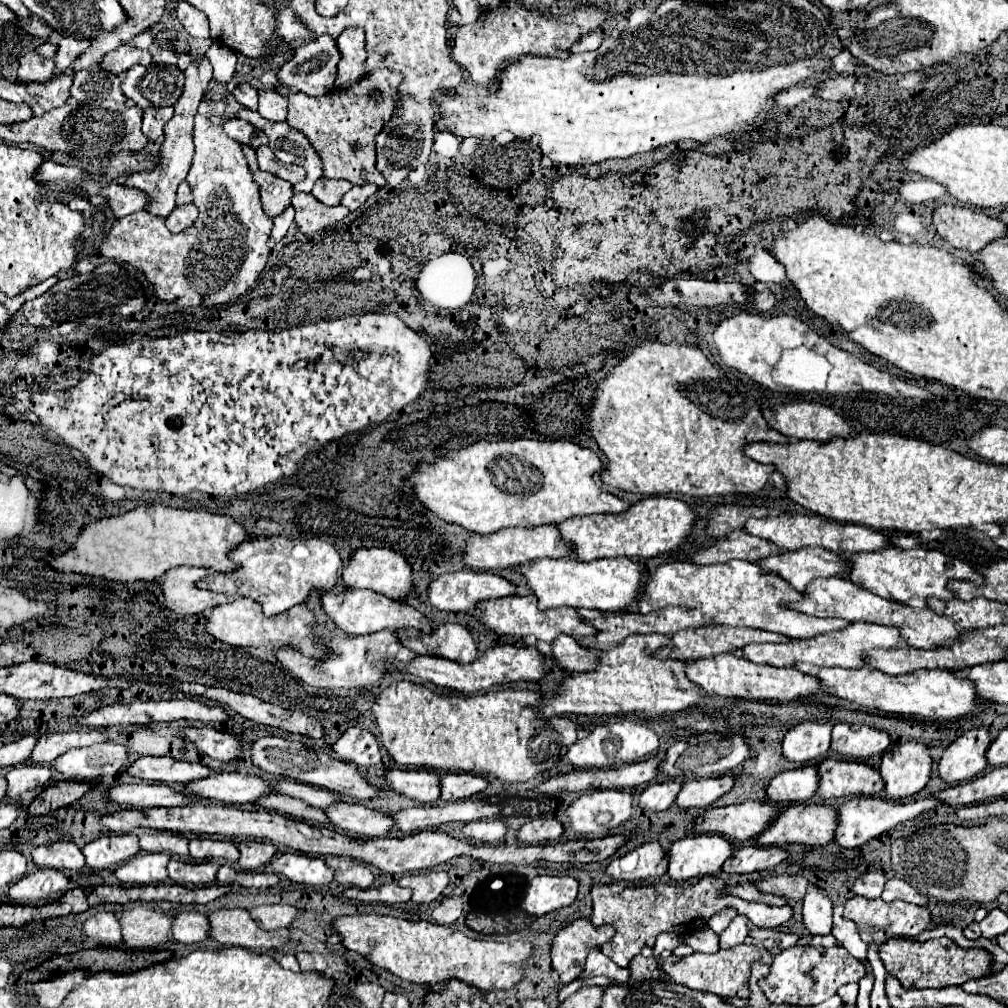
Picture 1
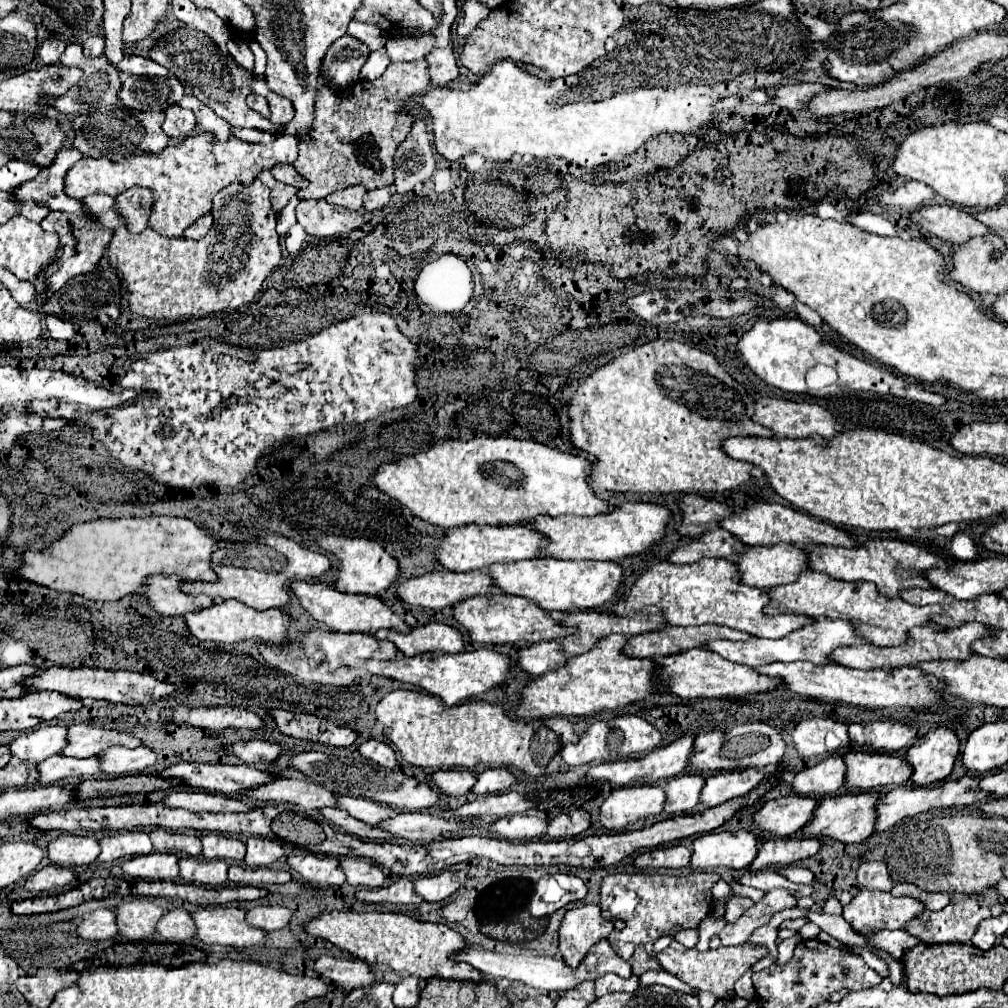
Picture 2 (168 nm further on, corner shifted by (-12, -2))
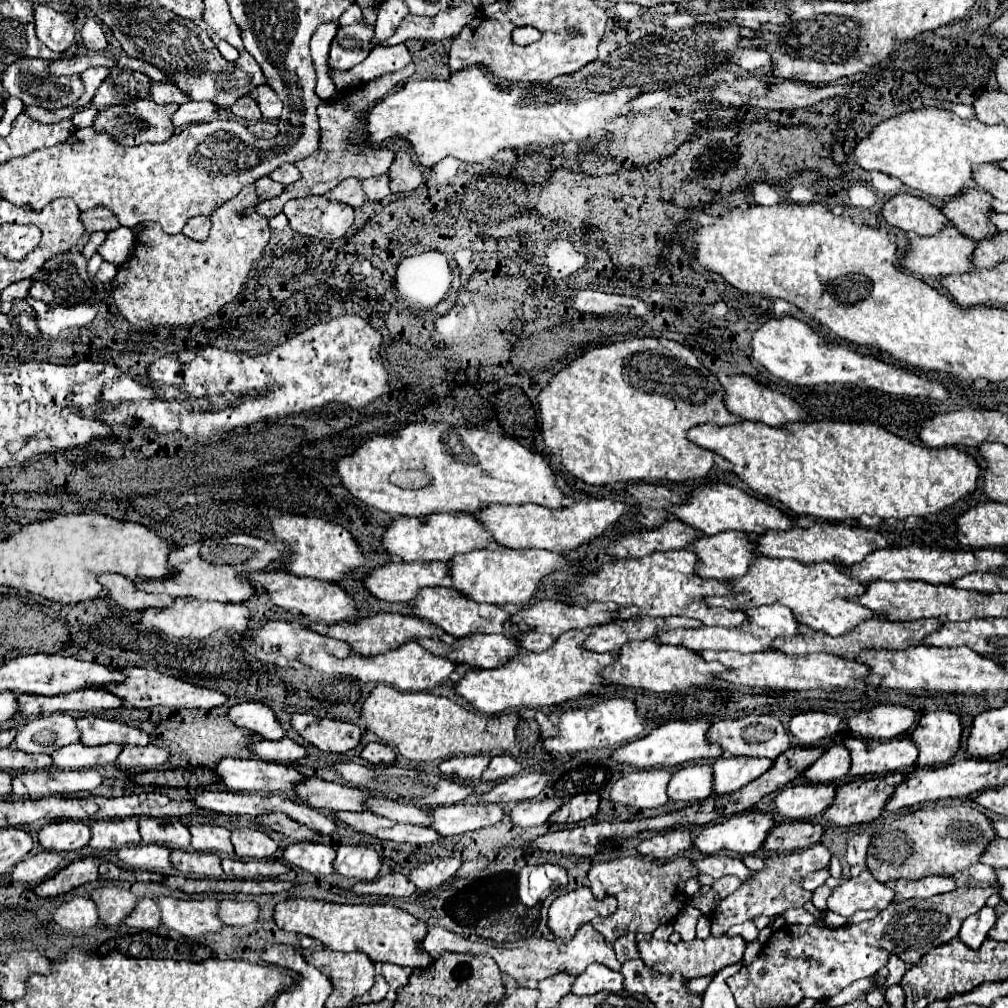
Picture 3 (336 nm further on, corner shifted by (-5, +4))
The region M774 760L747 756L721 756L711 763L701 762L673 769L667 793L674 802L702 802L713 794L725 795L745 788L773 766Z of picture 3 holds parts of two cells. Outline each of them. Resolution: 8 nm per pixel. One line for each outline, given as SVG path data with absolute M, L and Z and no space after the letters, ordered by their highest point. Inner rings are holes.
M721 756L711 762L714 794L745 788L773 766L774 760L747 756Z
M707 762L673 769L667 793L674 802L702 802L714 794L712 764Z

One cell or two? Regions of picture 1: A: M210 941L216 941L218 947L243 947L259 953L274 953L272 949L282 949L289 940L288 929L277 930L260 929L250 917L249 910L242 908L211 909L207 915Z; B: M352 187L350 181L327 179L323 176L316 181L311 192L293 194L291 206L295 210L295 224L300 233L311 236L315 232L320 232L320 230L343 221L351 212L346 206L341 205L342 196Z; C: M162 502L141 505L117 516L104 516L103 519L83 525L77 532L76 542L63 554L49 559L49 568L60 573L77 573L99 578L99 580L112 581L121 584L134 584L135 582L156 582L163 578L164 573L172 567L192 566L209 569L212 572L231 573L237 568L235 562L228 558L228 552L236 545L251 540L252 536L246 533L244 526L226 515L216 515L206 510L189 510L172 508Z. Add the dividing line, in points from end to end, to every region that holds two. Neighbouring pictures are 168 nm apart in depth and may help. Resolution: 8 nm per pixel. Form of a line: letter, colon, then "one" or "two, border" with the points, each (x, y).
A: one
B: two, border (311, 192), (323, 204), (340, 204)
C: one

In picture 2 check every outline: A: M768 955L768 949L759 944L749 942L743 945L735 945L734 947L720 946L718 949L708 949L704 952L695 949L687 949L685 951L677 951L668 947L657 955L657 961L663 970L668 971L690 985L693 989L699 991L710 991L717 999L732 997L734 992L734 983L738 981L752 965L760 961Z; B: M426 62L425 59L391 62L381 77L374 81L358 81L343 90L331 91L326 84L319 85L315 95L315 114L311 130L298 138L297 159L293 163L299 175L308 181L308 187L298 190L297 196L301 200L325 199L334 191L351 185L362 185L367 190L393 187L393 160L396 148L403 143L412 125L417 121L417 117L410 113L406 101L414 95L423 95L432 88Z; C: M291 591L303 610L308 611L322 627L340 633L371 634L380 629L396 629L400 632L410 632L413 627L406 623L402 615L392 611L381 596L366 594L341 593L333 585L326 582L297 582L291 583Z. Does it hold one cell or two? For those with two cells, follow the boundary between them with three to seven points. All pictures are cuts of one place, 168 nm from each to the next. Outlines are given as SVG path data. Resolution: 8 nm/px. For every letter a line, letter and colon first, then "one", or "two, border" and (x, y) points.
A: one
B: one
C: one

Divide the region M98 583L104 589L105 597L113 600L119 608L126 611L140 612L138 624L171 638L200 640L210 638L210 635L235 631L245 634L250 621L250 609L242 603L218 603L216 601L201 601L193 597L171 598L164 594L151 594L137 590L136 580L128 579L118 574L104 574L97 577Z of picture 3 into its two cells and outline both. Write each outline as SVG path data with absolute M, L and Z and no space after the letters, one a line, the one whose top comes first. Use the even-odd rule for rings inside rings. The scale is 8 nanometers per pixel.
M104 574L97 577L104 589L105 597L113 600L119 608L140 612L150 608L165 608L172 605L174 598L164 594L151 594L137 590L136 580L118 574Z
M176 597L172 605L165 608L150 608L140 611L138 624L171 638L200 640L210 638L210 635L235 631L245 634L250 621L250 609L242 603L218 603L216 601L201 601L193 597Z

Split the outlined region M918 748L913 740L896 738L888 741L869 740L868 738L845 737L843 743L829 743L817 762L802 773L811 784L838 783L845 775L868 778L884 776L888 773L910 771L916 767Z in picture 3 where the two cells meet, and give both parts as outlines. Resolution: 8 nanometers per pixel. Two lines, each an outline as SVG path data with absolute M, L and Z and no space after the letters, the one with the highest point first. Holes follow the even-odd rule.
M846 736L843 744L852 759L850 775L855 777L884 776L916 767L918 748L905 737L878 741Z
M829 743L817 762L802 773L811 784L838 783L850 774L852 759L843 743Z

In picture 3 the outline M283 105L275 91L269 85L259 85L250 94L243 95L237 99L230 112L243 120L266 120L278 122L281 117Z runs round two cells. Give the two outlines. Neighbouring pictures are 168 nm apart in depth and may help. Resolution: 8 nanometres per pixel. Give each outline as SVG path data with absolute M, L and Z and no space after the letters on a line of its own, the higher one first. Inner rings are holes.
M266 84L257 86L252 93L259 105L262 120L277 123L283 107L277 93Z
M253 93L245 94L240 99L237 99L231 108L230 112L243 120L258 121L262 120L262 116L259 110L259 105L257 101L254 101Z

